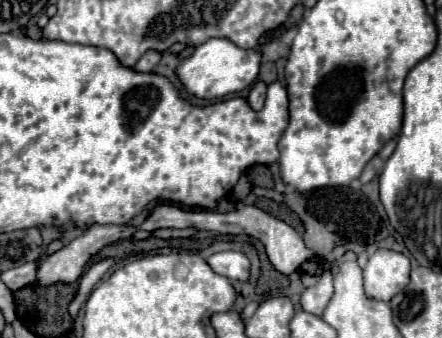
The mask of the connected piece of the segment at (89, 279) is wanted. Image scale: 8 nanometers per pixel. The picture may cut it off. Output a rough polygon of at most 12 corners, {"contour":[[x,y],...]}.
{"contour":[[101,260],[83,274],[79,292],[69,304],[71,318],[77,318],[93,286],[115,260]]}

